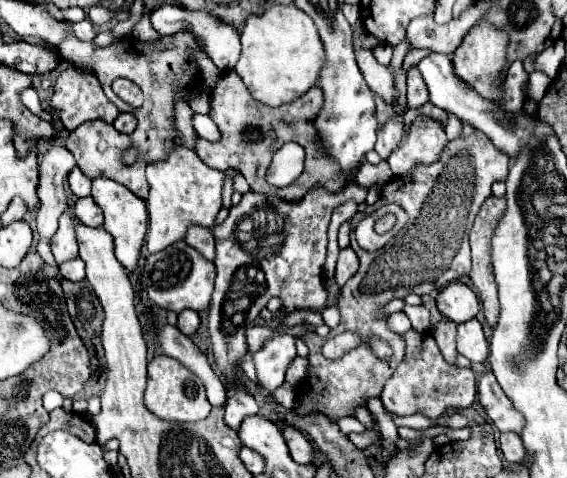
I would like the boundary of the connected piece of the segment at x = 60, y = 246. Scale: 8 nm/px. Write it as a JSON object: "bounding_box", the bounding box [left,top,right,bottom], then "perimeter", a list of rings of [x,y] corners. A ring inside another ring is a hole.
{"bounding_box":[50,212,78,266],"perimeter":[[[64,212],[60,216],[60,226],[56,230],[56,234],[50,240],[52,246],[52,254],[56,264],[60,266],[66,260],[72,260],[78,256],[78,244],[76,244],[76,230],[74,230],[74,218]]]}

